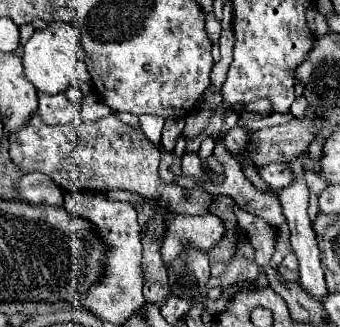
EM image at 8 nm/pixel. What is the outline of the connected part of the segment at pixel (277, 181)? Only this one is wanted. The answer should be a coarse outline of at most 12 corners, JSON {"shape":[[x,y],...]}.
{"shape":[[283,163],[259,167],[259,177],[271,187],[287,187],[293,181]]}

